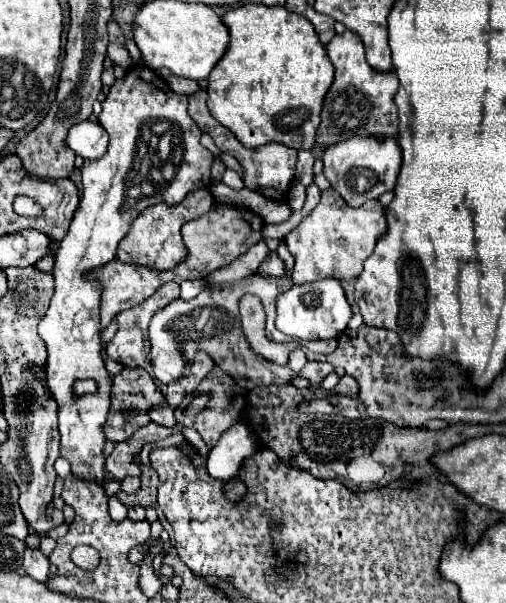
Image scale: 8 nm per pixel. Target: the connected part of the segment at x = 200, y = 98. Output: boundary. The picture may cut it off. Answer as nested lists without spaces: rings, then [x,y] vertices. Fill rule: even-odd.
[[[201,90],[197,94],[193,94],[189,98],[189,116],[197,122],[197,126],[203,130],[203,132],[209,132],[209,136],[213,138],[215,146],[221,150],[221,152],[229,152],[231,156],[235,156],[239,160],[239,164],[243,166],[243,182],[245,182],[245,188],[249,190],[259,190],[259,188],[265,188],[265,186],[271,186],[279,192],[285,192],[289,188],[289,182],[295,178],[295,162],[297,162],[297,150],[289,148],[289,146],[283,146],[283,144],[263,144],[261,148],[245,148],[235,136],[233,132],[229,132],[227,128],[223,128],[209,112],[207,104],[207,92]]]

